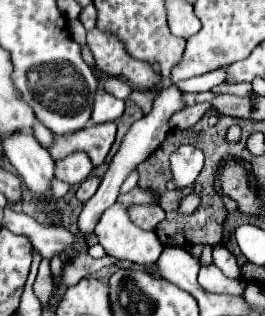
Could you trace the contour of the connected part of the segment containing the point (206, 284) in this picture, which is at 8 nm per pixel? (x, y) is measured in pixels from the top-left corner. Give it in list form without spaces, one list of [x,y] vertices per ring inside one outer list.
[[[204,265],[198,273],[198,283],[202,289],[212,293],[230,293],[230,295],[242,295],[246,281],[244,279],[228,279],[218,267]]]

